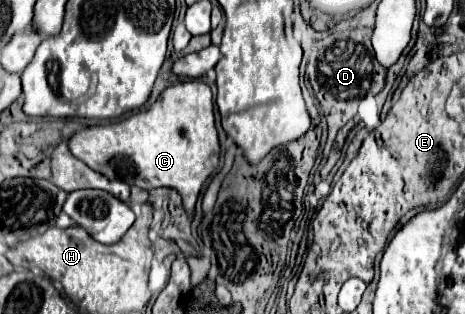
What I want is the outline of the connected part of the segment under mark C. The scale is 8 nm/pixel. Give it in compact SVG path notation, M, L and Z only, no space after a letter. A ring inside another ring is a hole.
M198 79L174 83L152 105L134 111L130 117L74 133L68 147L74 157L108 179L122 179L142 189L176 189L182 195L184 209L192 215L204 181L218 169L220 143L214 125L212 91Z

